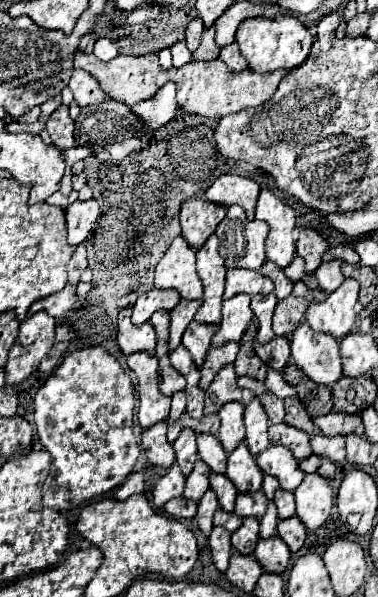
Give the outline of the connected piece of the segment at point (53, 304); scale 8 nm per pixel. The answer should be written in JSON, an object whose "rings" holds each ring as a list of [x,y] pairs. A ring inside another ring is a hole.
{"rings":[[[67,283],[61,293],[55,293],[55,295],[49,295],[47,299],[35,301],[35,303],[31,305],[31,309],[29,309],[29,315],[37,313],[37,311],[47,311],[47,313],[53,315],[53,317],[61,317],[63,313],[67,313],[67,311],[75,305],[75,301],[77,301],[75,289],[77,289],[77,285]]]}

